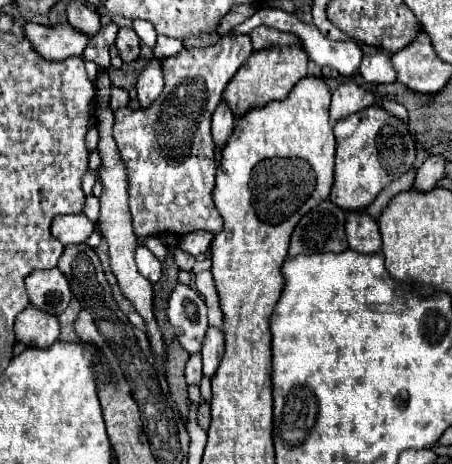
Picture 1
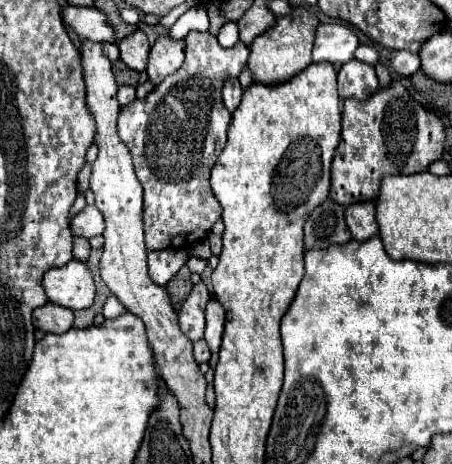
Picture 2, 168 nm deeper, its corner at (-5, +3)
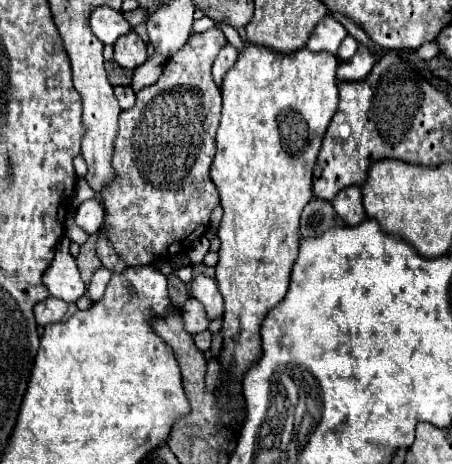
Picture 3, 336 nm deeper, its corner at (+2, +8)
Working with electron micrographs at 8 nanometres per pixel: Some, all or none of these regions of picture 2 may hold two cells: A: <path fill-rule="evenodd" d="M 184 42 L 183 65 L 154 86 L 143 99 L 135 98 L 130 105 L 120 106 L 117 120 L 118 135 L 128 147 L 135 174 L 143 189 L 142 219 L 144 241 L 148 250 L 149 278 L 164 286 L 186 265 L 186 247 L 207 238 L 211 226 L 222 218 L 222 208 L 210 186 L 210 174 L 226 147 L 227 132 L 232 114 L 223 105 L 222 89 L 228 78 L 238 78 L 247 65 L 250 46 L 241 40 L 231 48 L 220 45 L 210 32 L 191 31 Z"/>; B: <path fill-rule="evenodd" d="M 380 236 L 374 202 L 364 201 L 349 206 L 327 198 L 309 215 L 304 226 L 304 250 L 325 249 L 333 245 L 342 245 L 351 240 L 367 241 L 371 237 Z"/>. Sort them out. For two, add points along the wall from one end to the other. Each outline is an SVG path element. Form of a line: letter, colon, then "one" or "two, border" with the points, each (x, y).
A: two, border (185, 247), (166, 248), (148, 250)
B: two, border (344, 206), (344, 221), (352, 239)

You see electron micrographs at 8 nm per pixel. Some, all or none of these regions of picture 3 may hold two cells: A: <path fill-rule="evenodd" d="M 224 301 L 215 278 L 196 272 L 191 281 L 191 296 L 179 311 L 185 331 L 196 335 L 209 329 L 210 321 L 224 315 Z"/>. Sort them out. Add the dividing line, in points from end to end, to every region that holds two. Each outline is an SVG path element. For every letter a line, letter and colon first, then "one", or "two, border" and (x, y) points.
A: two, border (190, 296), (195, 297), (201, 303), (210, 320)

